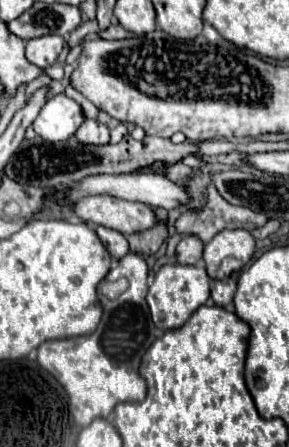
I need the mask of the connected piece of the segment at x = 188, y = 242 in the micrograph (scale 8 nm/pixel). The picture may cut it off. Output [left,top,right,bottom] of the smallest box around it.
[176,236,204,264]

